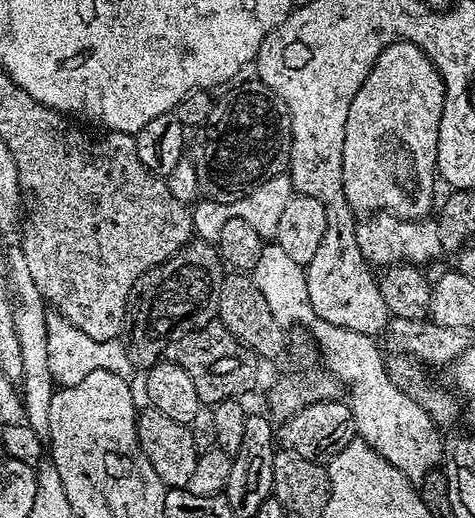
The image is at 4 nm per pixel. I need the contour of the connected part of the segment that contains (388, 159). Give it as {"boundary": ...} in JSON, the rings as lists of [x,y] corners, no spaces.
{"boundary":[[[395,41],[378,55],[370,75],[362,83],[354,103],[350,103],[350,115],[346,115],[346,135],[342,143],[342,179],[344,194],[350,207],[360,215],[379,212],[401,217],[403,221],[419,221],[427,218],[437,204],[436,156],[440,120],[444,110],[444,80],[436,65],[414,43]]]}

